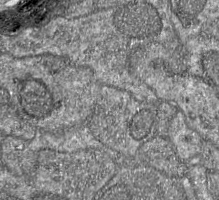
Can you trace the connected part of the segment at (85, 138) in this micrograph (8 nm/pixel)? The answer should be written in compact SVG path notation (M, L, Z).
M83 124L69 130L51 133L36 130L35 137L29 141L29 148L34 152L49 149L56 152L72 153L84 149L96 149L106 153L110 158L121 164L125 159L117 152L97 140L87 124Z

